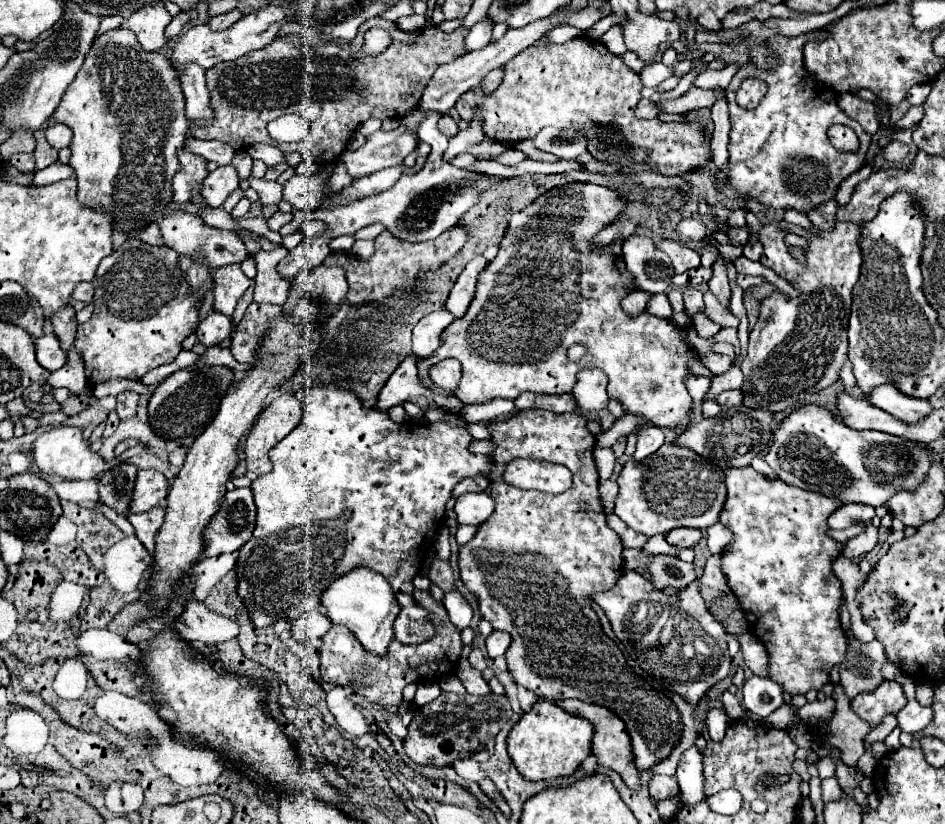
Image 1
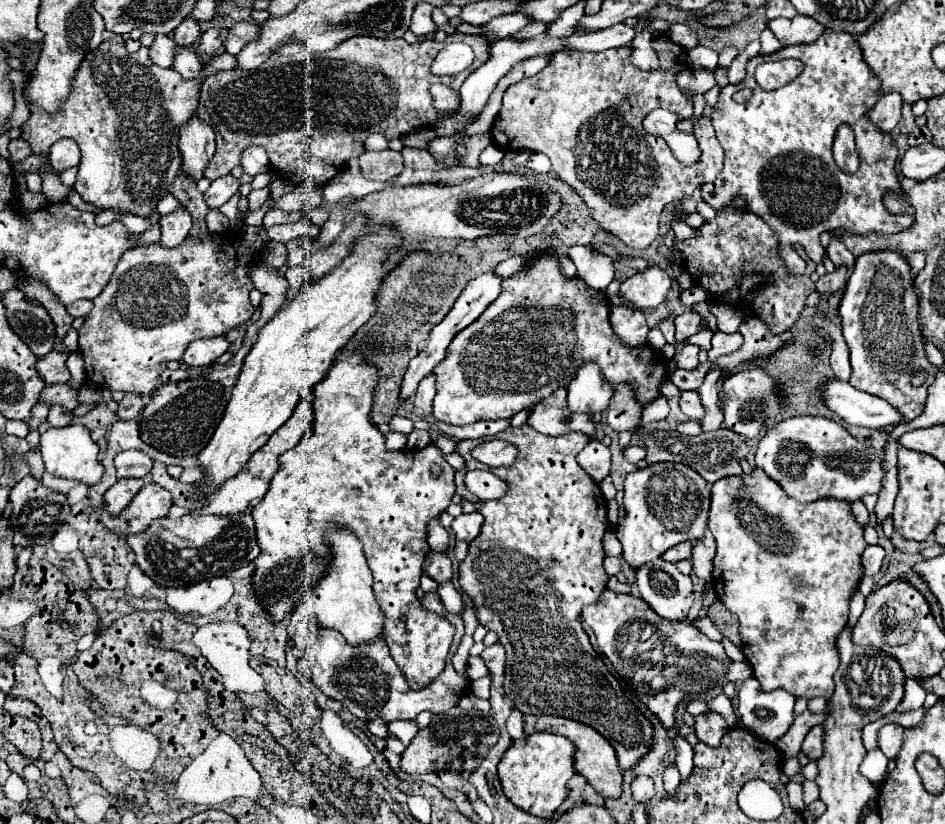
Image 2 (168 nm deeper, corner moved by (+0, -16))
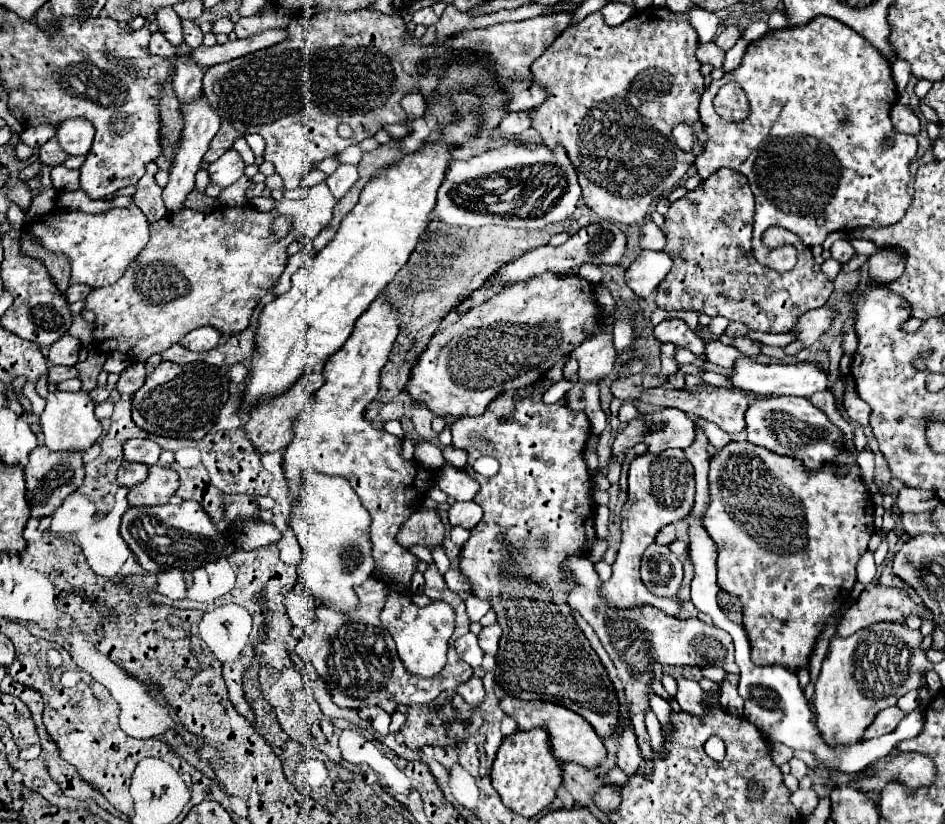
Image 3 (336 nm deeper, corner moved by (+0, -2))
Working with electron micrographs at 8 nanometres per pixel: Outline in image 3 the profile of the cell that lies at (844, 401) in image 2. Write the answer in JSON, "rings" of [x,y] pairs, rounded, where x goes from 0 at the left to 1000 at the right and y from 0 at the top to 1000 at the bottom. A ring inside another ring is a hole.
{"rings":[[[783,432],[777,439],[777,449],[772,454],[772,466],[781,473],[798,476],[804,481],[828,481],[828,478],[838,478],[838,481],[851,481],[857,483],[861,476],[874,473],[876,454],[868,451],[861,442],[842,442],[842,444],[830,444],[830,442],[804,442],[792,432]]]}

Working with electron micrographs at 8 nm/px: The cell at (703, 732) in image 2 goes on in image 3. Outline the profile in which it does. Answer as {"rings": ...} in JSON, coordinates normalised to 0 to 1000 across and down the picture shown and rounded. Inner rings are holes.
{"rings":[[[717,823],[715,830],[717,830],[717,840],[715,840],[713,847],[720,854],[720,859],[724,864],[734,867],[734,869],[745,869],[751,857],[743,852],[743,847],[745,847],[747,840],[739,833],[739,828],[726,825],[726,823]]]}

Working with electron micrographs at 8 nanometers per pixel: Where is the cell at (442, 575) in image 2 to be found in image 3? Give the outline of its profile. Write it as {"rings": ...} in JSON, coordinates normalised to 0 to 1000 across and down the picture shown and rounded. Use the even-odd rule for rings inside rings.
{"rings":[[[440,619],[432,633],[423,641],[423,648],[419,648],[419,655],[425,658],[428,665],[434,660],[447,660],[447,663],[466,663],[470,655],[470,638],[466,633],[466,626],[461,619]]]}

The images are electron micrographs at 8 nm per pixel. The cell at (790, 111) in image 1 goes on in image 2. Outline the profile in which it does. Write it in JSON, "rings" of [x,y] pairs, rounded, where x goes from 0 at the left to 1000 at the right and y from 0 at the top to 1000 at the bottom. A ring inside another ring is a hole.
{"rings":[[[876,34],[859,53],[832,56],[819,66],[813,66],[813,68],[802,66],[794,70],[789,80],[789,95],[783,102],[768,104],[762,112],[760,131],[753,138],[753,153],[758,158],[758,167],[766,180],[766,204],[756,221],[743,226],[743,240],[756,255],[764,255],[772,250],[779,240],[787,240],[789,255],[808,265],[808,269],[813,269],[817,279],[823,284],[825,296],[830,299],[849,296],[859,318],[868,318],[872,311],[868,284],[874,279],[895,277],[897,282],[904,282],[904,284],[919,284],[919,282],[942,284],[942,282],[952,282],[954,277],[961,277],[965,272],[965,257],[946,262],[933,248],[933,238],[940,231],[946,231],[948,235],[952,235],[954,228],[948,216],[950,182],[944,175],[942,163],[929,160],[929,155],[923,153],[914,141],[931,119],[929,107],[931,107],[931,97],[919,85],[906,46],[897,39],[885,39],[880,34]],[[828,70],[849,73],[851,75],[849,90],[823,109],[817,109],[817,112],[806,109],[798,95],[798,83],[811,73],[828,73]],[[785,107],[798,109],[792,126],[779,126],[775,121],[775,114]],[[889,150],[899,150],[902,155],[906,155],[906,180],[912,182],[910,184],[912,194],[906,211],[893,211],[883,199],[883,192],[880,192],[880,172],[883,172],[885,155]]]}

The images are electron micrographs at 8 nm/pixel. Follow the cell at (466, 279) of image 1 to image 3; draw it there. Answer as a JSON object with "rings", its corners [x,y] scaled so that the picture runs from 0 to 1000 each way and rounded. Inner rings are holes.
{"rings":[[[639,269],[639,272],[624,272],[614,277],[607,286],[603,286],[603,291],[599,291],[593,299],[571,299],[565,303],[554,306],[552,311],[548,311],[546,316],[538,318],[531,323],[529,328],[529,347],[535,345],[544,345],[550,340],[559,340],[563,335],[569,335],[574,330],[588,330],[588,333],[597,333],[614,320],[652,320],[662,301],[662,286],[660,282],[654,277],[654,272],[650,269]]]}

